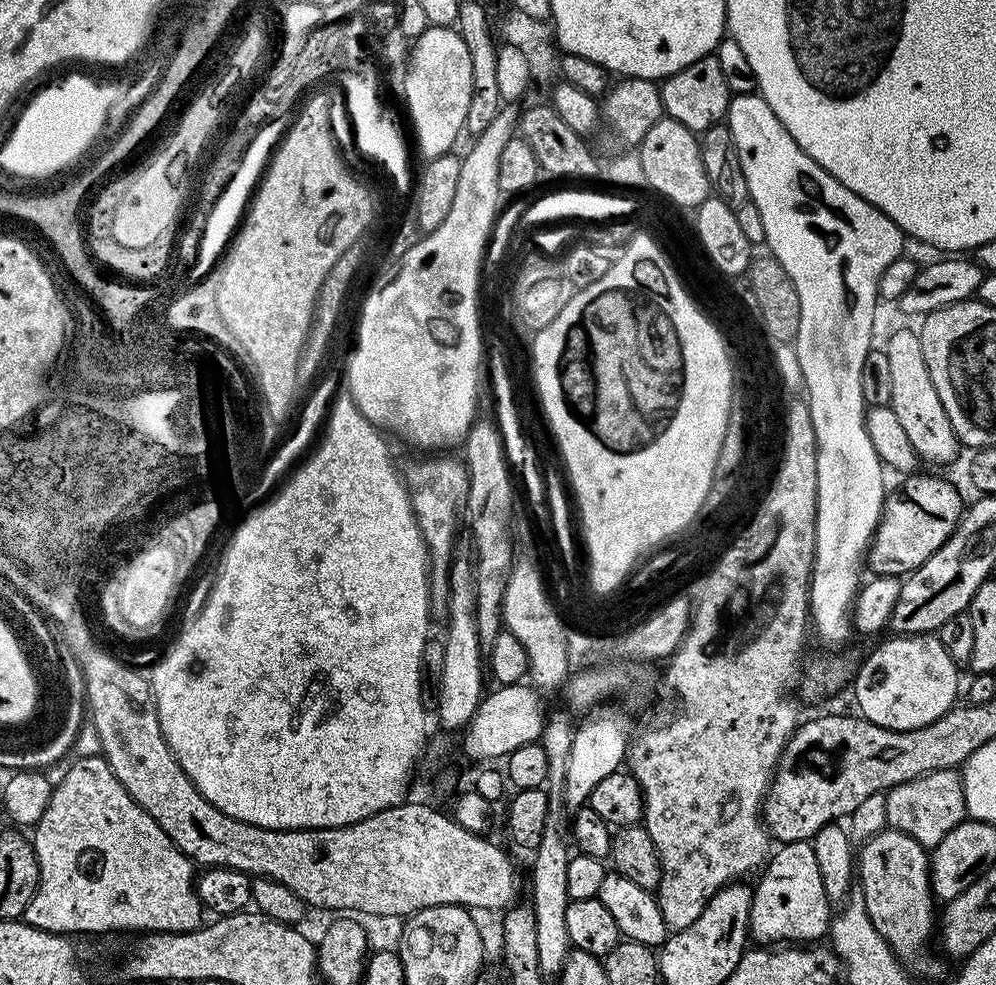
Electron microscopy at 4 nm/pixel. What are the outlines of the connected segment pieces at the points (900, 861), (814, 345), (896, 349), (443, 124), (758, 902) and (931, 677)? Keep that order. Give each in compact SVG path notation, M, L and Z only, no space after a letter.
M885 827L883 832L876 832L868 840L863 841L858 848L858 891L864 896L864 905L866 906L866 914L870 914L870 922L874 922L874 930L878 930L878 934L882 934L882 938L887 942L888 947L896 953L901 961L909 962L928 944L928 939L933 939L934 929L938 924L938 904L932 894L932 873L930 871L930 852L929 849L923 848L918 842L914 842L914 838L910 838L906 834L902 834L897 828Z
M759 94L733 96L732 101L728 103L726 123L730 134L734 134L734 146L738 150L738 162L742 166L742 174L746 174L749 201L754 206L758 206L758 214L762 214L762 223L766 229L764 244L766 248L772 251L769 252L771 259L777 260L782 266L782 270L786 270L786 274L790 274L790 282L794 282L794 290L798 290L800 321L798 322L798 334L796 335L794 345L798 356L798 363L801 367L803 387L806 391L808 390L806 403L810 410L810 418L814 422L816 453L818 454L816 560L812 564L810 620L814 628L816 624L816 632L822 639L829 640L832 644L840 644L847 638L848 631L851 633L854 628L850 619L850 609L855 601L856 593L862 584L862 579L860 580L860 567L862 569L865 567L866 553L872 543L873 536L876 535L876 528L880 524L880 513L884 511L884 498L886 495L884 472L886 473L886 468L885 465L880 463L878 454L874 450L874 445L870 443L870 434L866 434L866 422L864 421L866 405L864 403L864 395L862 394L862 374L864 373L864 363L868 357L868 351L874 346L872 323L876 320L876 304L878 305L878 297L880 295L882 270L886 270L886 266L890 266L890 262L894 262L899 256L905 255L904 243L906 243L906 237L902 229L889 216L882 214L882 210L878 210L870 202L866 202L866 198L854 194L854 190L842 186L842 182L838 182L826 169L818 166L818 162L814 162L814 158L810 158L810 154L806 154L802 150L802 146L798 146L798 142L794 142L790 130L786 130L786 126L782 126L778 114L774 114L774 110L770 110L770 106L764 101L763 96Z
M900 328L892 337L889 338L888 344L886 343L886 351L888 357L890 358L890 375L892 381L894 382L894 394L892 395L892 403L890 407L894 410L894 414L898 414L898 422L902 422L902 430L906 430L906 438L910 442L910 446L916 452L917 457L921 461L929 460L932 464L948 464L956 456L956 451L961 451L962 445L959 440L957 440L954 434L954 426L950 426L950 418L946 418L946 410L942 406L942 402L938 398L938 390L934 390L934 382L930 382L930 374L926 370L926 358L922 358L922 342L920 341L919 335L915 331L912 332L908 328Z
M428 27L411 45L408 73L402 95L408 103L408 116L424 158L453 151L456 139L465 131L471 102L472 72L470 51L455 27Z
M806 840L780 844L771 853L761 878L754 884L752 909L750 910L750 936L764 946L776 946L781 942L816 942L819 936L830 932L830 905L826 890L822 890L822 874L818 874L818 858L814 858L811 843Z
M896 634L885 644L880 644L864 660L860 669L855 669L854 684L856 680L856 704L859 715L864 719L882 726L886 730L905 732L906 730L918 730L946 714L957 703L956 691L961 691L962 680L958 666L950 662L950 654L942 650L942 642L932 634L921 634L918 636L906 636Z

